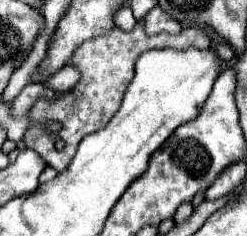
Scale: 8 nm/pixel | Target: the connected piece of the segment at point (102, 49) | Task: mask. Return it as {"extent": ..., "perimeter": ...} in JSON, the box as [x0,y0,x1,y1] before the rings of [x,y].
{"extent":[25,20,211,172],"perimeter":[[[139,20],[131,32],[123,32],[119,28],[113,28],[105,36],[99,36],[95,40],[87,40],[85,44],[81,44],[81,48],[75,50],[73,60],[71,60],[71,64],[81,70],[79,84],[75,88],[71,88],[69,92],[65,92],[63,96],[59,96],[55,102],[39,100],[29,110],[31,118],[37,124],[43,122],[43,120],[57,120],[57,122],[61,122],[63,128],[59,132],[59,138],[65,142],[65,146],[61,150],[57,150],[55,148],[55,138],[39,136],[39,126],[37,128],[31,128],[25,134],[25,144],[29,148],[37,150],[37,154],[41,158],[45,158],[45,162],[51,168],[55,168],[57,172],[65,170],[71,164],[71,160],[73,160],[73,156],[77,152],[77,146],[83,140],[83,136],[93,134],[93,132],[105,128],[105,124],[119,110],[121,100],[123,100],[123,94],[125,94],[129,82],[133,80],[133,66],[135,66],[135,60],[139,58],[139,54],[143,54],[145,50],[151,50],[151,48],[189,48],[189,46],[209,48],[209,42],[211,40],[209,40],[207,32],[203,28],[197,28],[197,26],[183,28],[175,36],[173,34],[167,34],[167,32],[161,32],[157,36],[149,36],[145,32],[145,22],[143,20]]]}

